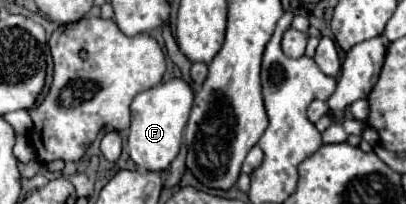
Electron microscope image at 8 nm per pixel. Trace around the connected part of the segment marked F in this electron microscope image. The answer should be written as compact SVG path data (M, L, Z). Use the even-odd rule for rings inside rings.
M173 77L139 93L131 103L131 127L127 137L127 151L139 169L165 171L179 155L183 131L193 105L193 89L181 77Z

